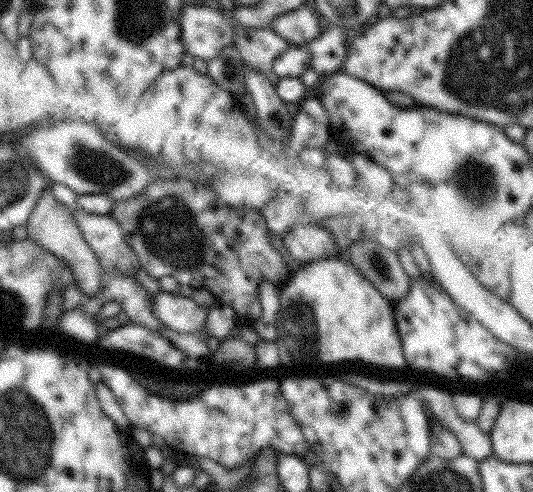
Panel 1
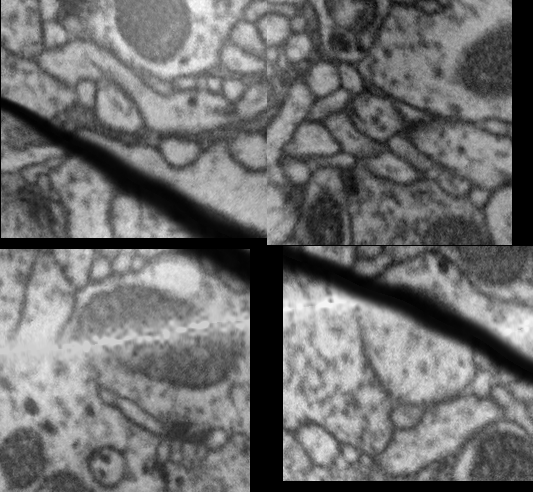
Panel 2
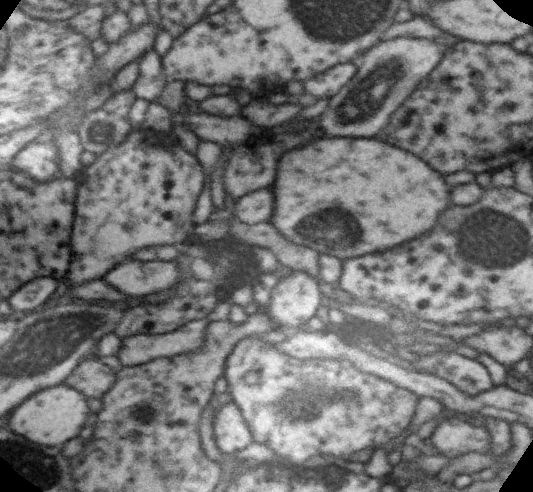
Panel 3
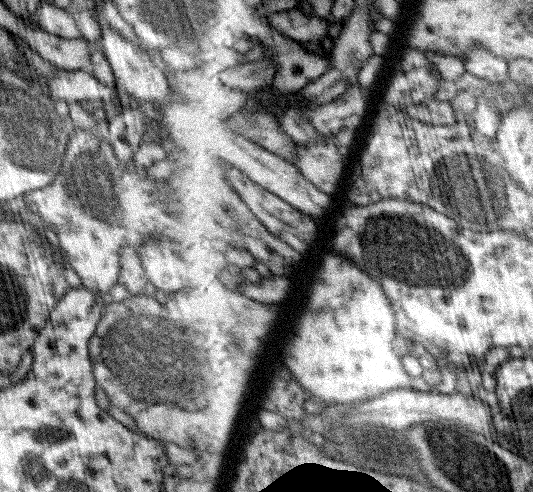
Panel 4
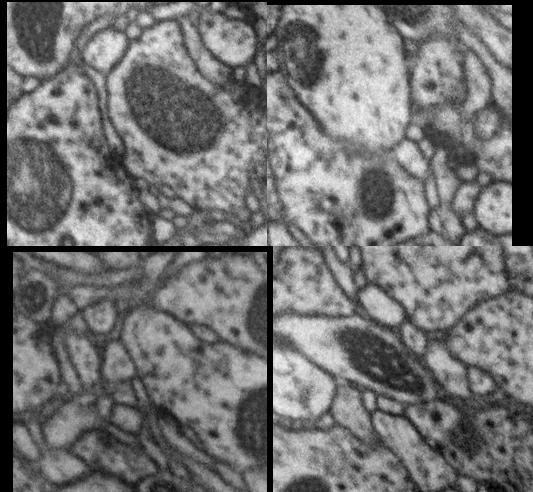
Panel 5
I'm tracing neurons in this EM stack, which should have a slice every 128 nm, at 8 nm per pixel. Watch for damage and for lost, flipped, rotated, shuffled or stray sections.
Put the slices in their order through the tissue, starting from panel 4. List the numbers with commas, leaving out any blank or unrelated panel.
4, 2, 1, 5, 3

